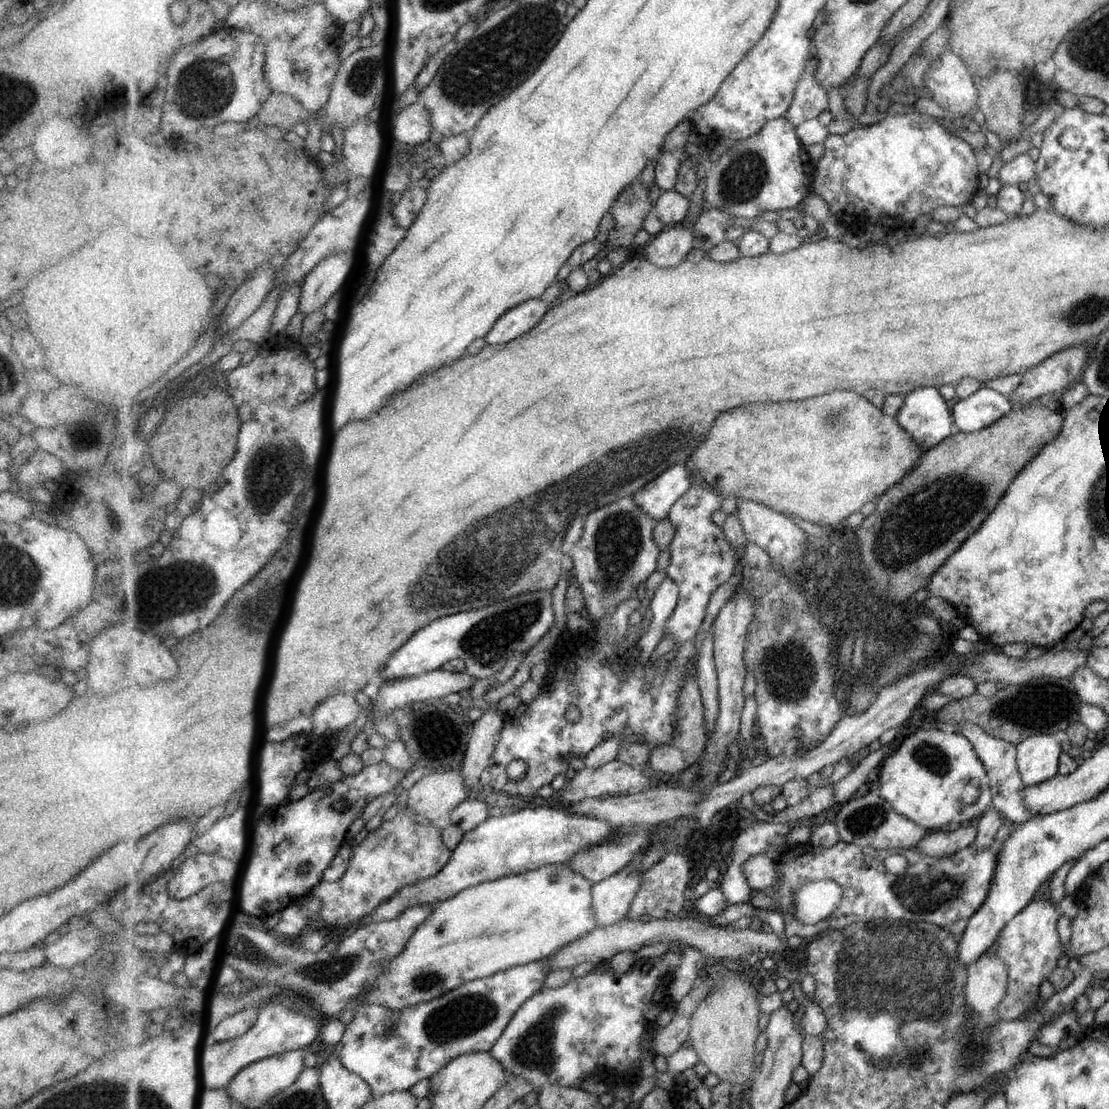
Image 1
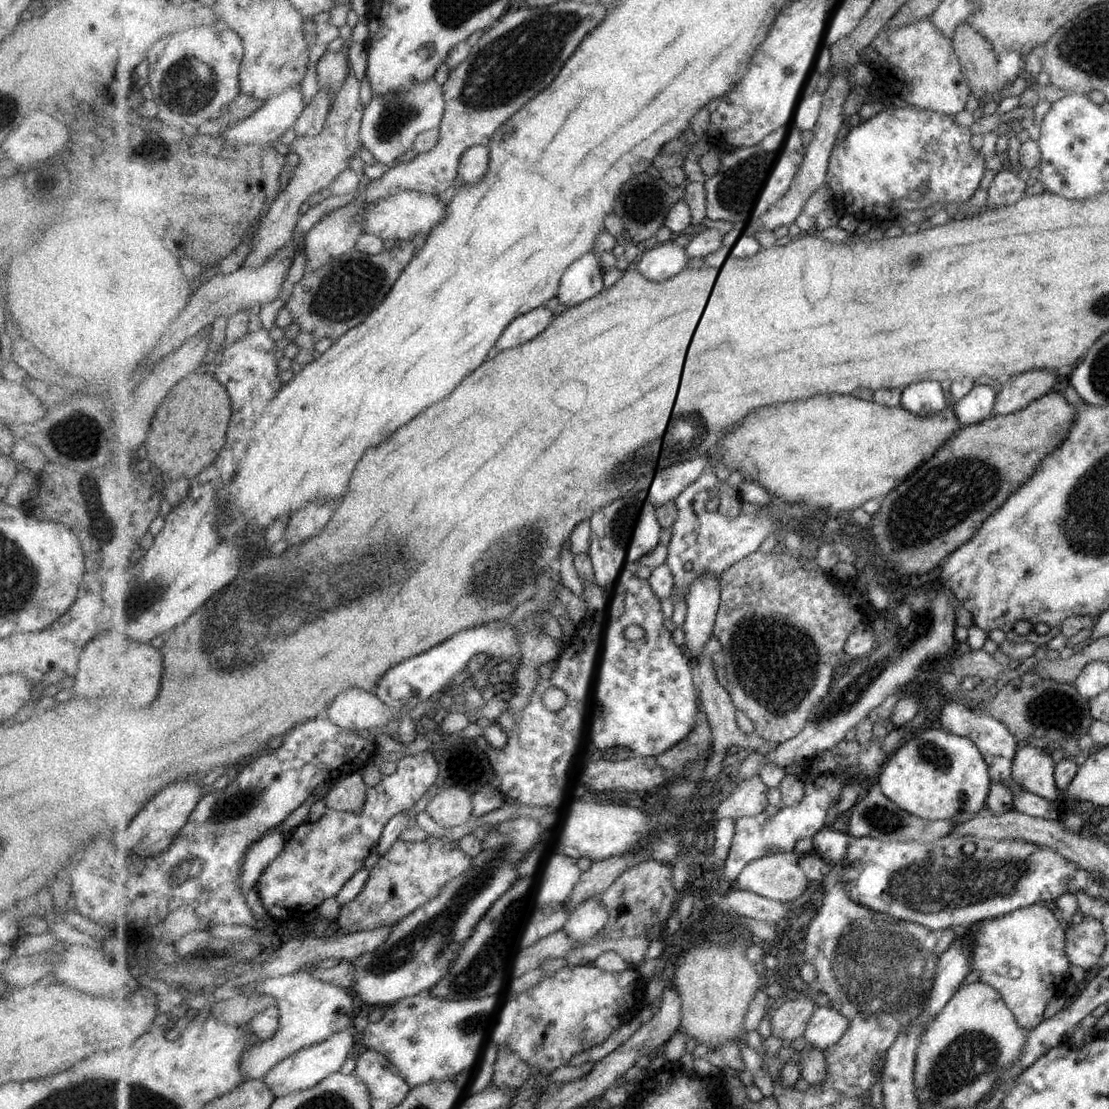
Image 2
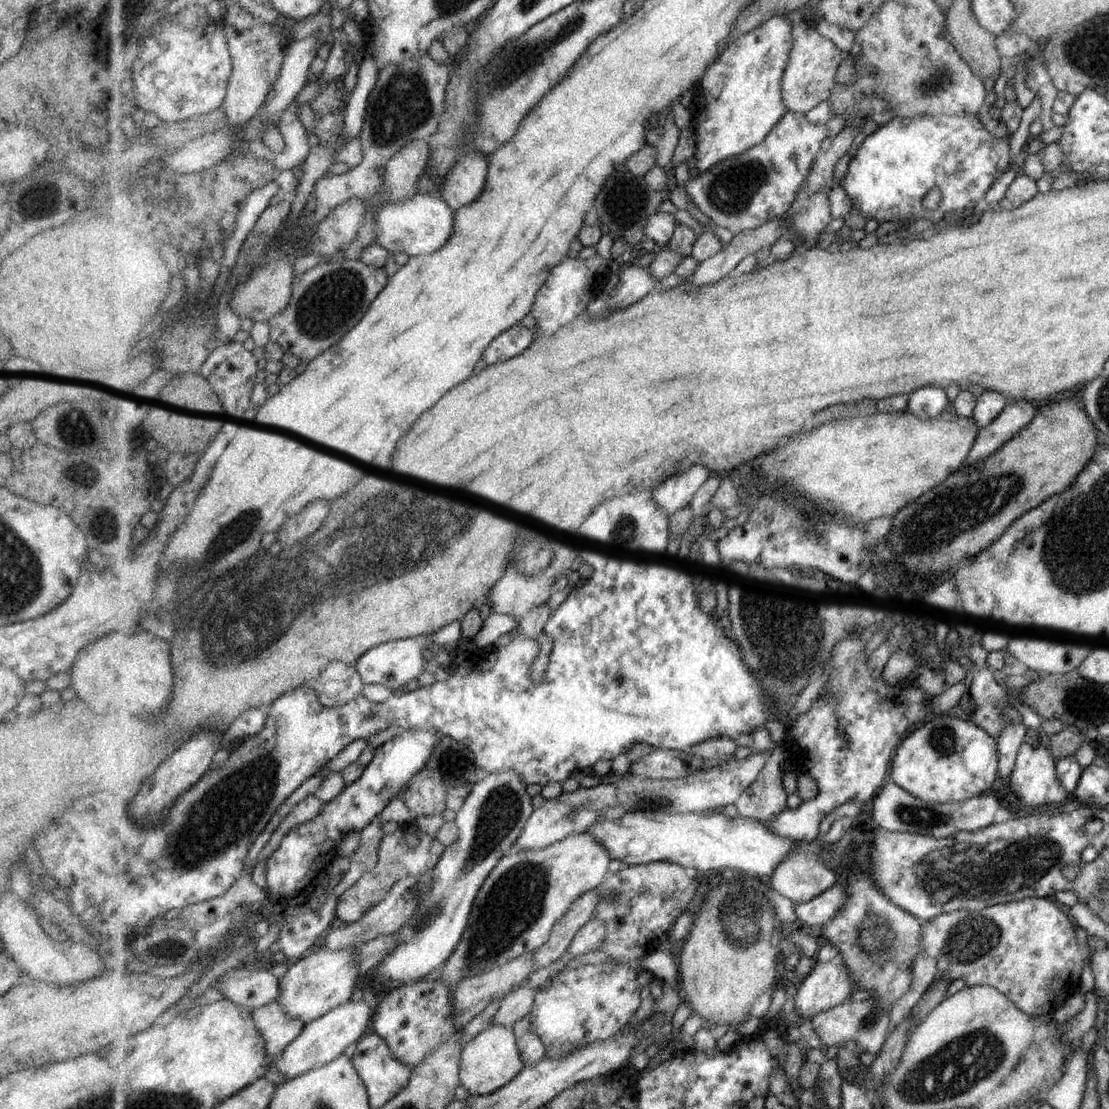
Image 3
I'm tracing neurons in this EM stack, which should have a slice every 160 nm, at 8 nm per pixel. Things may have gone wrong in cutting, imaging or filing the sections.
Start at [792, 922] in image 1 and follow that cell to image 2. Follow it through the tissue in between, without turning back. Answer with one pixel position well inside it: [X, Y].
[941, 885]

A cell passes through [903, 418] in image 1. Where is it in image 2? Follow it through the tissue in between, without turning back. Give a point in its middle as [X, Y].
[924, 399]

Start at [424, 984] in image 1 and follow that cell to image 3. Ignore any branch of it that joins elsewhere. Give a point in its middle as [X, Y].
[523, 899]

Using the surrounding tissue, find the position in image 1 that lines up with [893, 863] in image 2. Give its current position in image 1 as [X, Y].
[895, 864]

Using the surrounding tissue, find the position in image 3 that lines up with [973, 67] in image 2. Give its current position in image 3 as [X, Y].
[981, 73]

